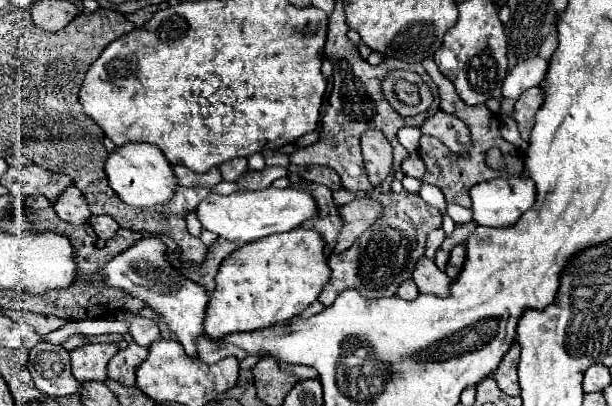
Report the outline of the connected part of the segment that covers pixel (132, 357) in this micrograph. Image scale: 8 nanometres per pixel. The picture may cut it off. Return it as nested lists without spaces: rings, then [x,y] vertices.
[[[131,342],[125,350],[119,350],[107,364],[107,374],[123,386],[135,386],[135,368],[147,358],[147,348]]]

